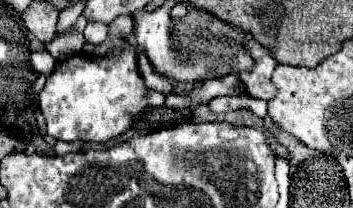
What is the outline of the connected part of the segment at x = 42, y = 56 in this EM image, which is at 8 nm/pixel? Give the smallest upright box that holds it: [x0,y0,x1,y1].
[30,50,56,74]

